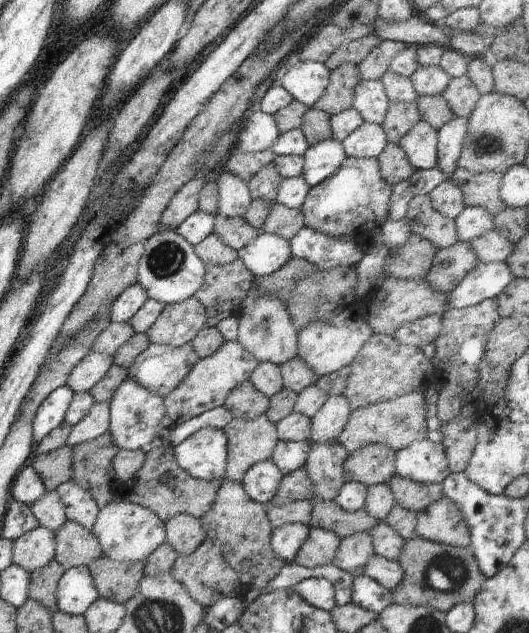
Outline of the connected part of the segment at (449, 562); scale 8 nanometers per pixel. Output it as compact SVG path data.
M415 536L405 540L397 560L404 569L401 582L391 590L392 603L399 605L431 606L447 613L460 602L472 602L482 590L486 577L479 569L471 548L455 547Z

